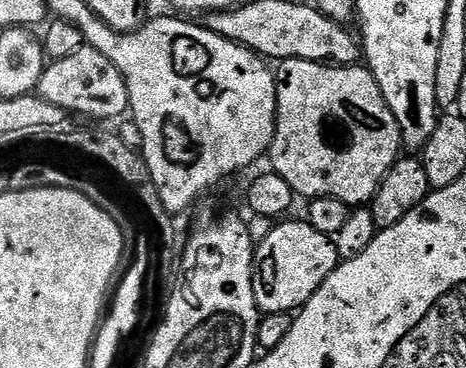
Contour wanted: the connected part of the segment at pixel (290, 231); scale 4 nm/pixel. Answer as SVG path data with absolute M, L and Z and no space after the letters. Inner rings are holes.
M285 219L273 226L265 240L257 243L254 248L252 289L256 305L264 314L292 314L303 308L304 303L341 263L333 237L318 234L318 230L314 230L307 219L292 219Z

